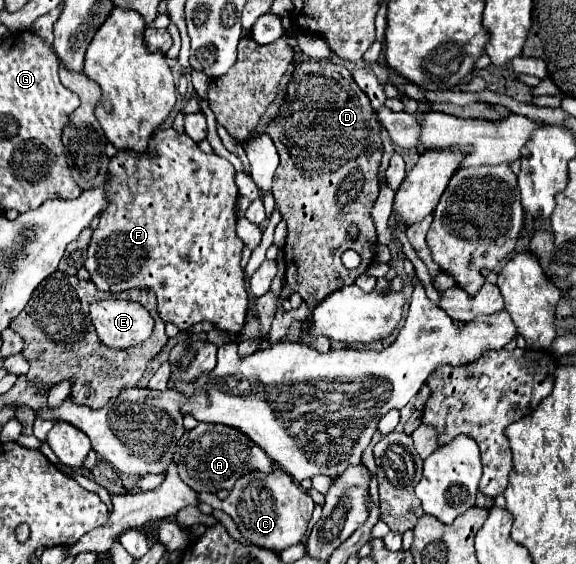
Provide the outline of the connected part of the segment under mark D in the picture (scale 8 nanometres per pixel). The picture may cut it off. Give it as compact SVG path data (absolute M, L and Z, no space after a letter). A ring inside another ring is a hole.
M302 61L292 73L292 81L288 83L280 115L274 119L274 123L268 125L266 133L272 137L280 153L280 165L274 175L272 195L276 199L276 205L280 207L282 219L286 219L288 223L288 237L284 245L286 283L280 299L290 297L294 291L298 291L310 305L310 309L314 309L314 305L318 305L328 293L344 285L352 285L354 279L360 277L374 261L370 245L376 243L378 235L372 221L372 207L378 199L378 169L384 153L378 135L376 111L348 71L340 69L332 61L308 61L306 65ZM352 223L358 227L356 239L348 235L348 227ZM346 249L354 249L362 257L362 263L352 271L346 269L340 261L340 255Z

